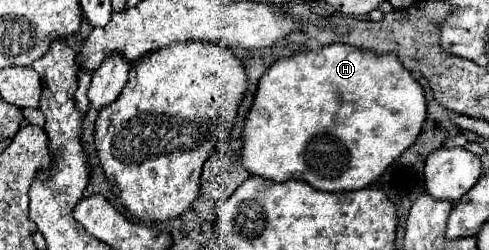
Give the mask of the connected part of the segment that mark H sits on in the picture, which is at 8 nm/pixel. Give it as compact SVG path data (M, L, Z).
M333 43L319 51L295 53L277 59L259 79L253 107L243 127L241 163L251 175L283 183L287 179L307 181L319 191L365 189L407 151L421 133L427 117L423 87L403 67L395 53L375 53Z

